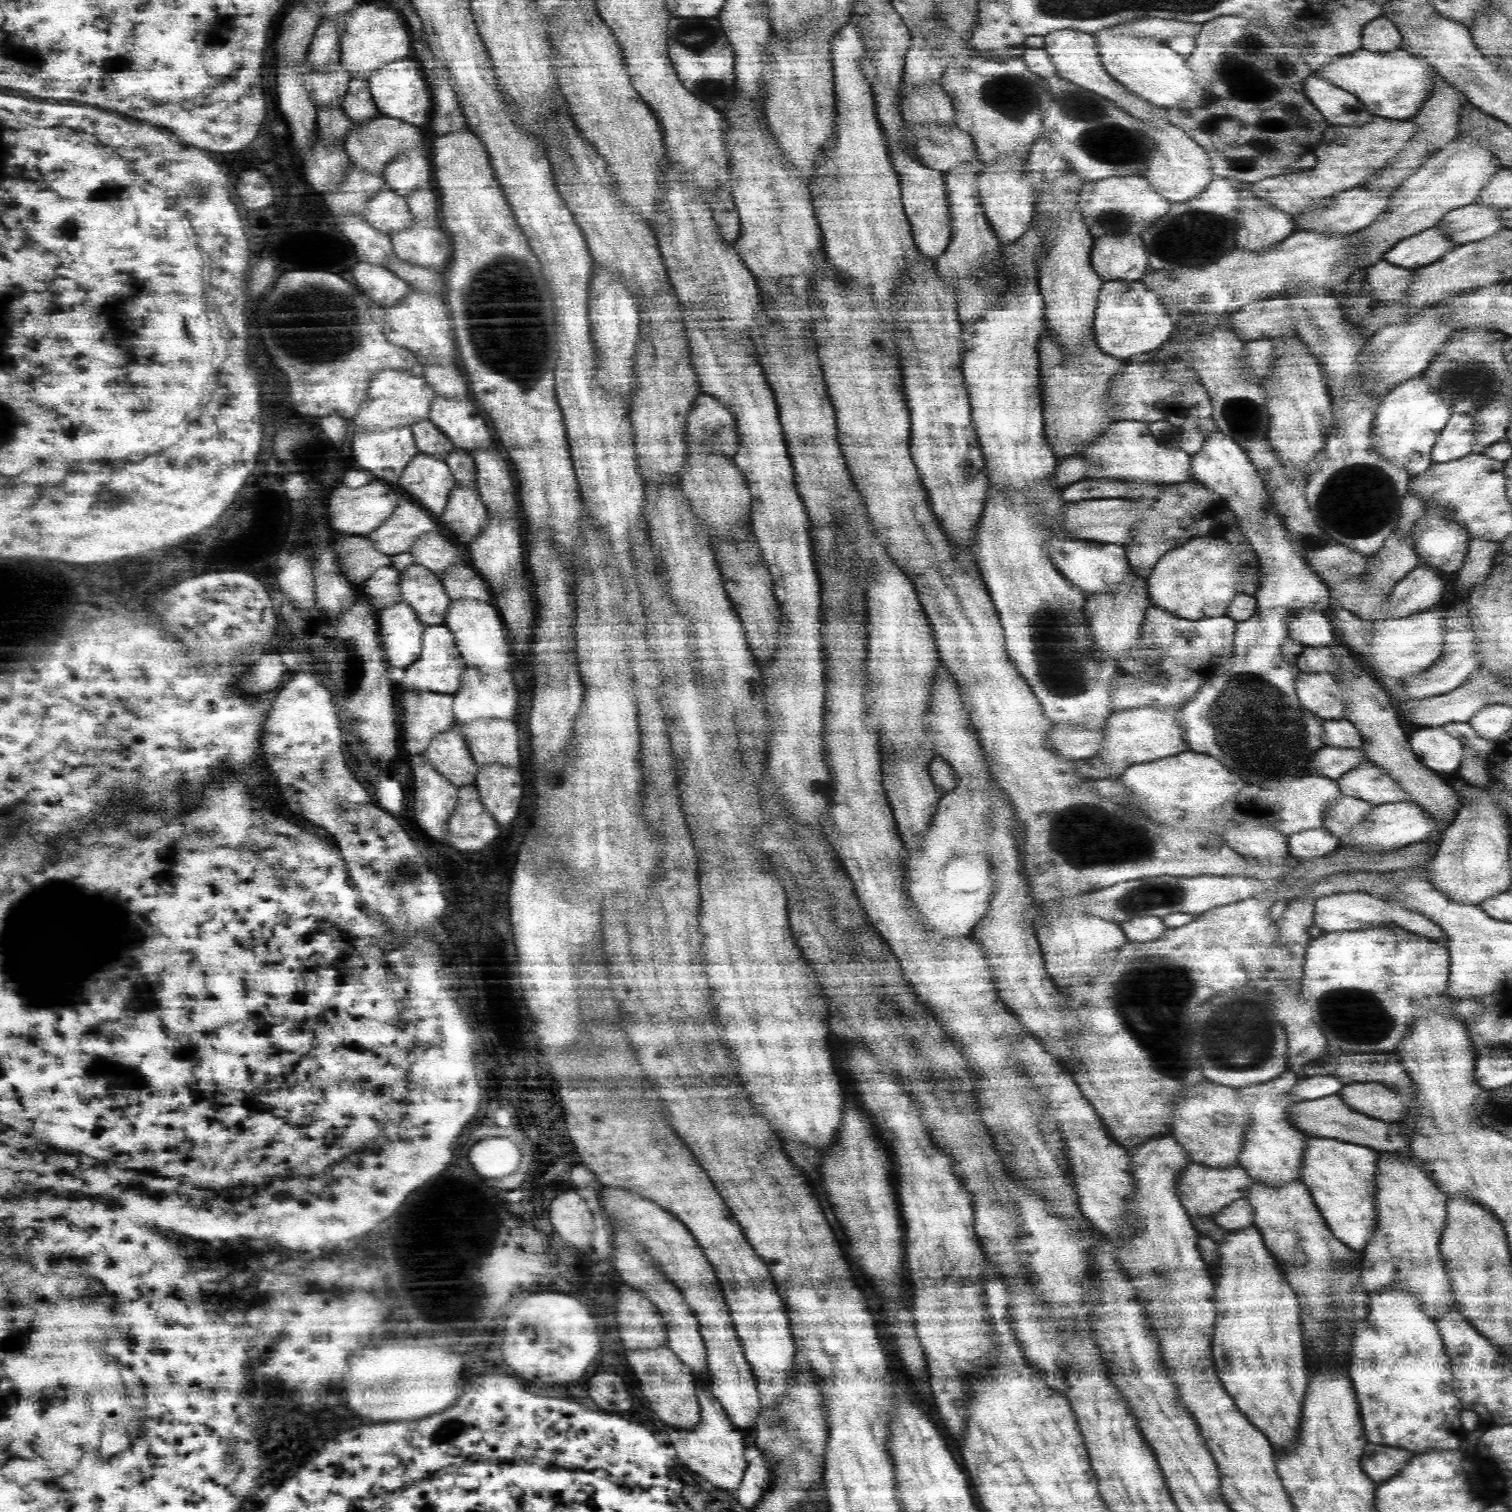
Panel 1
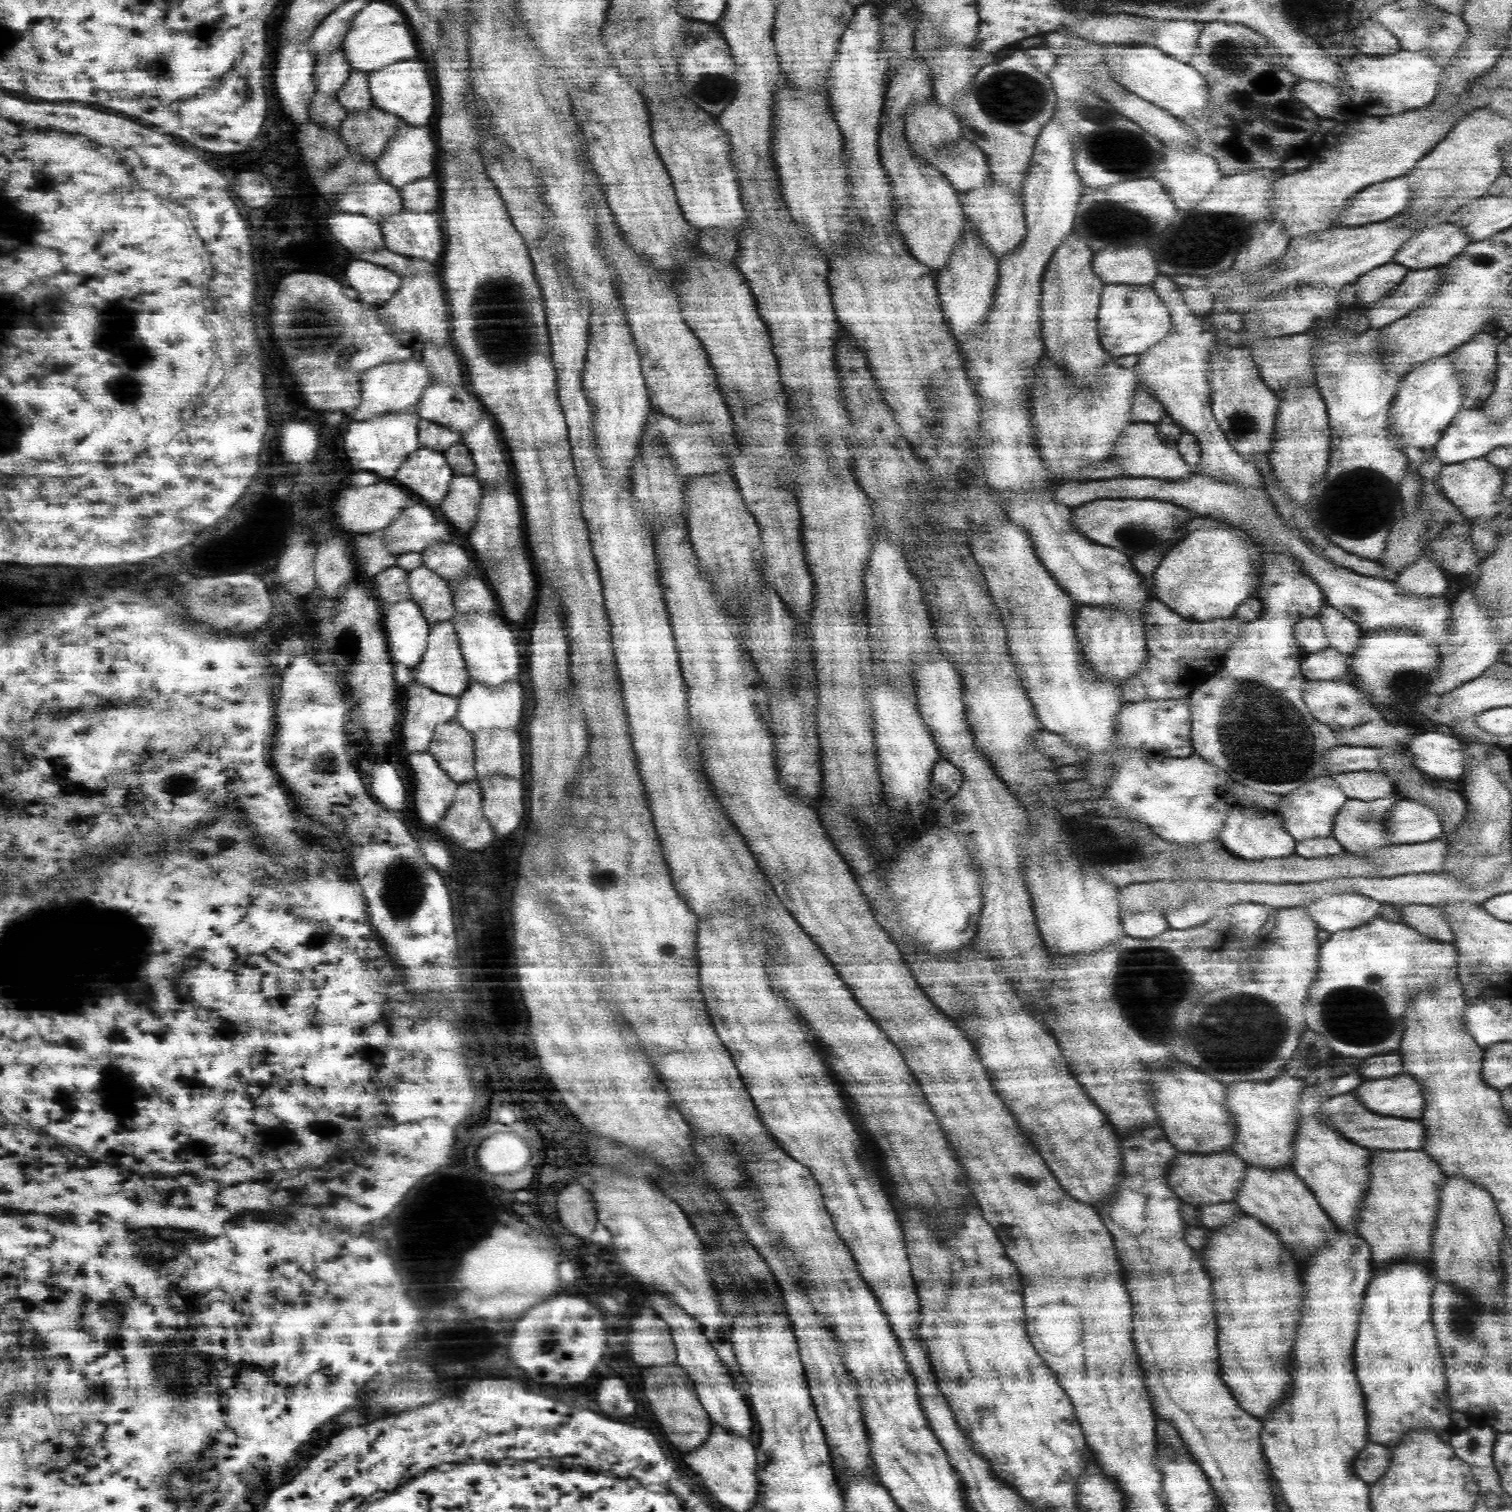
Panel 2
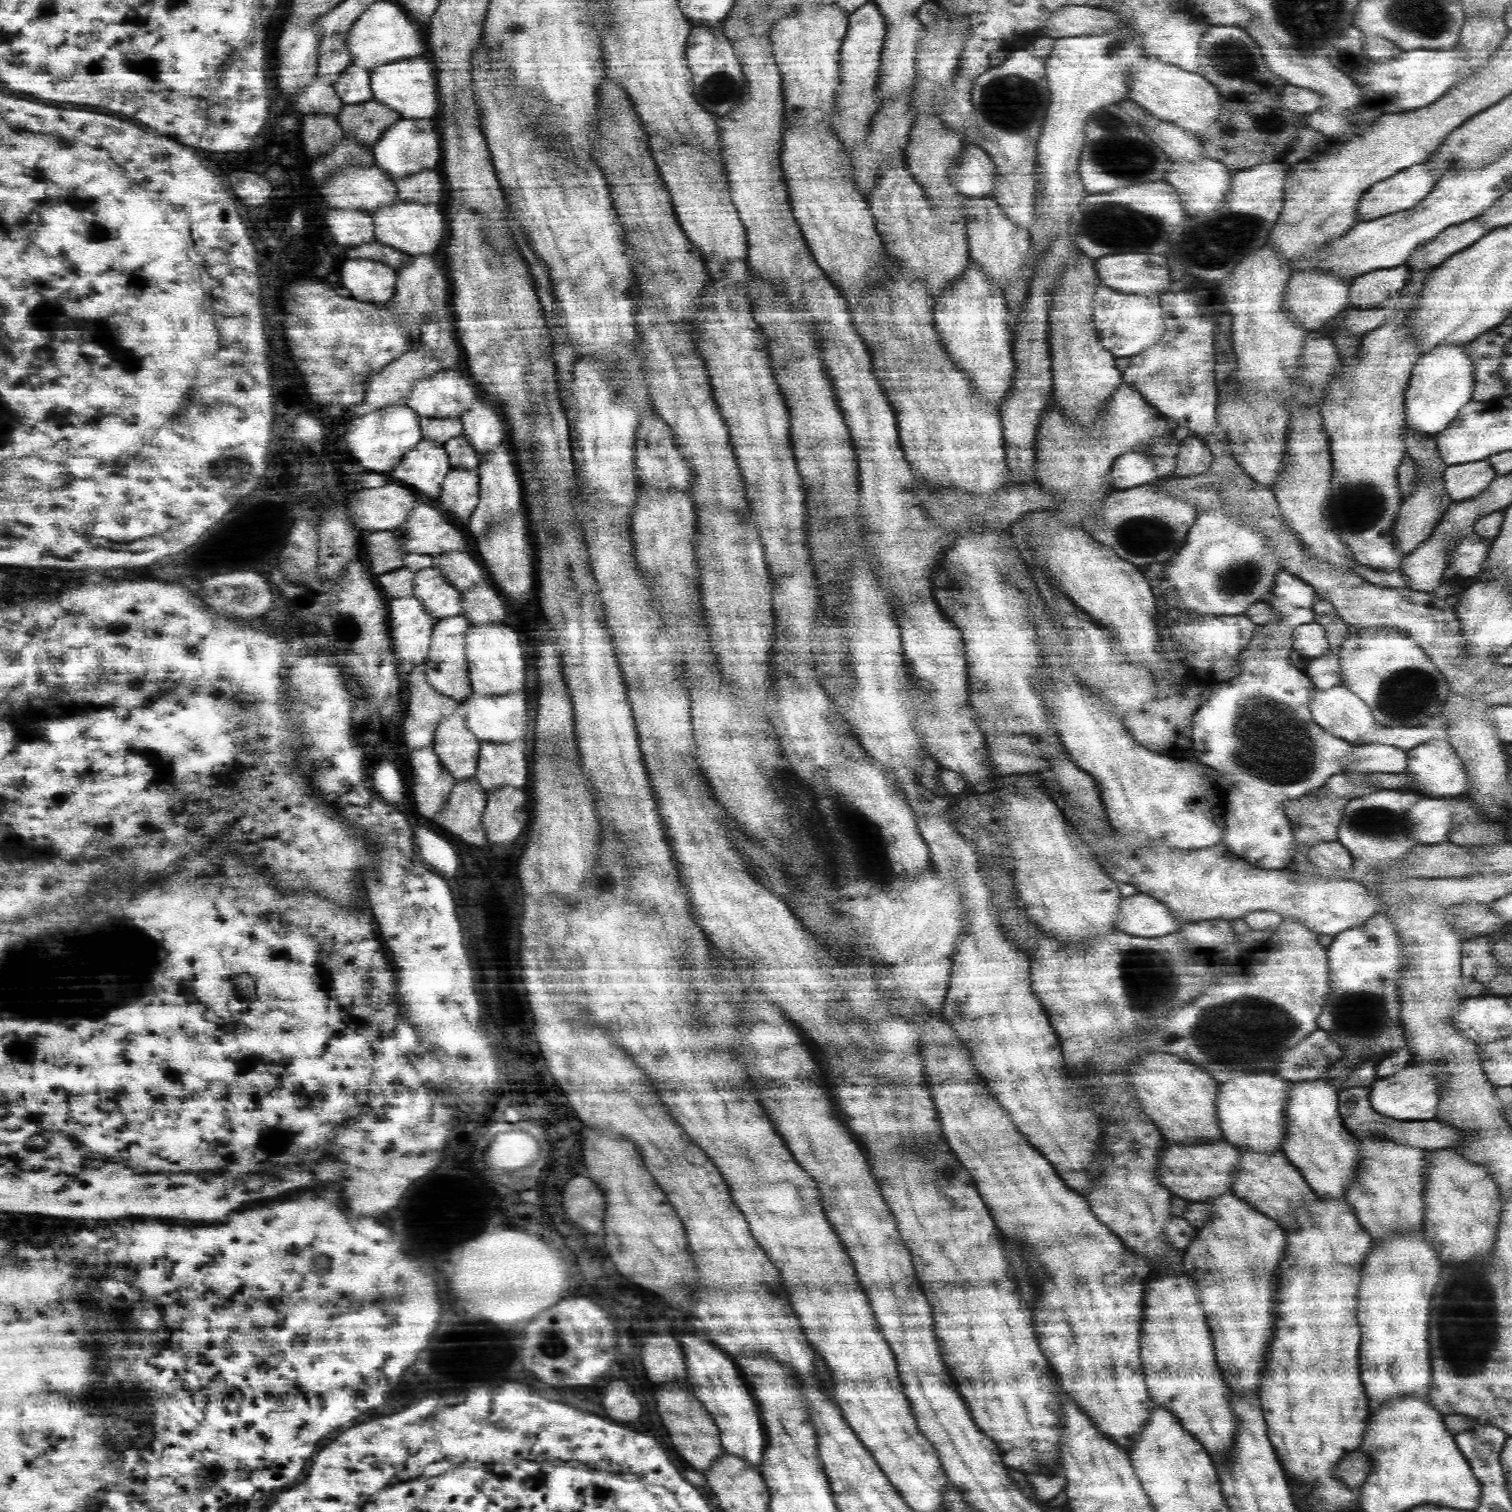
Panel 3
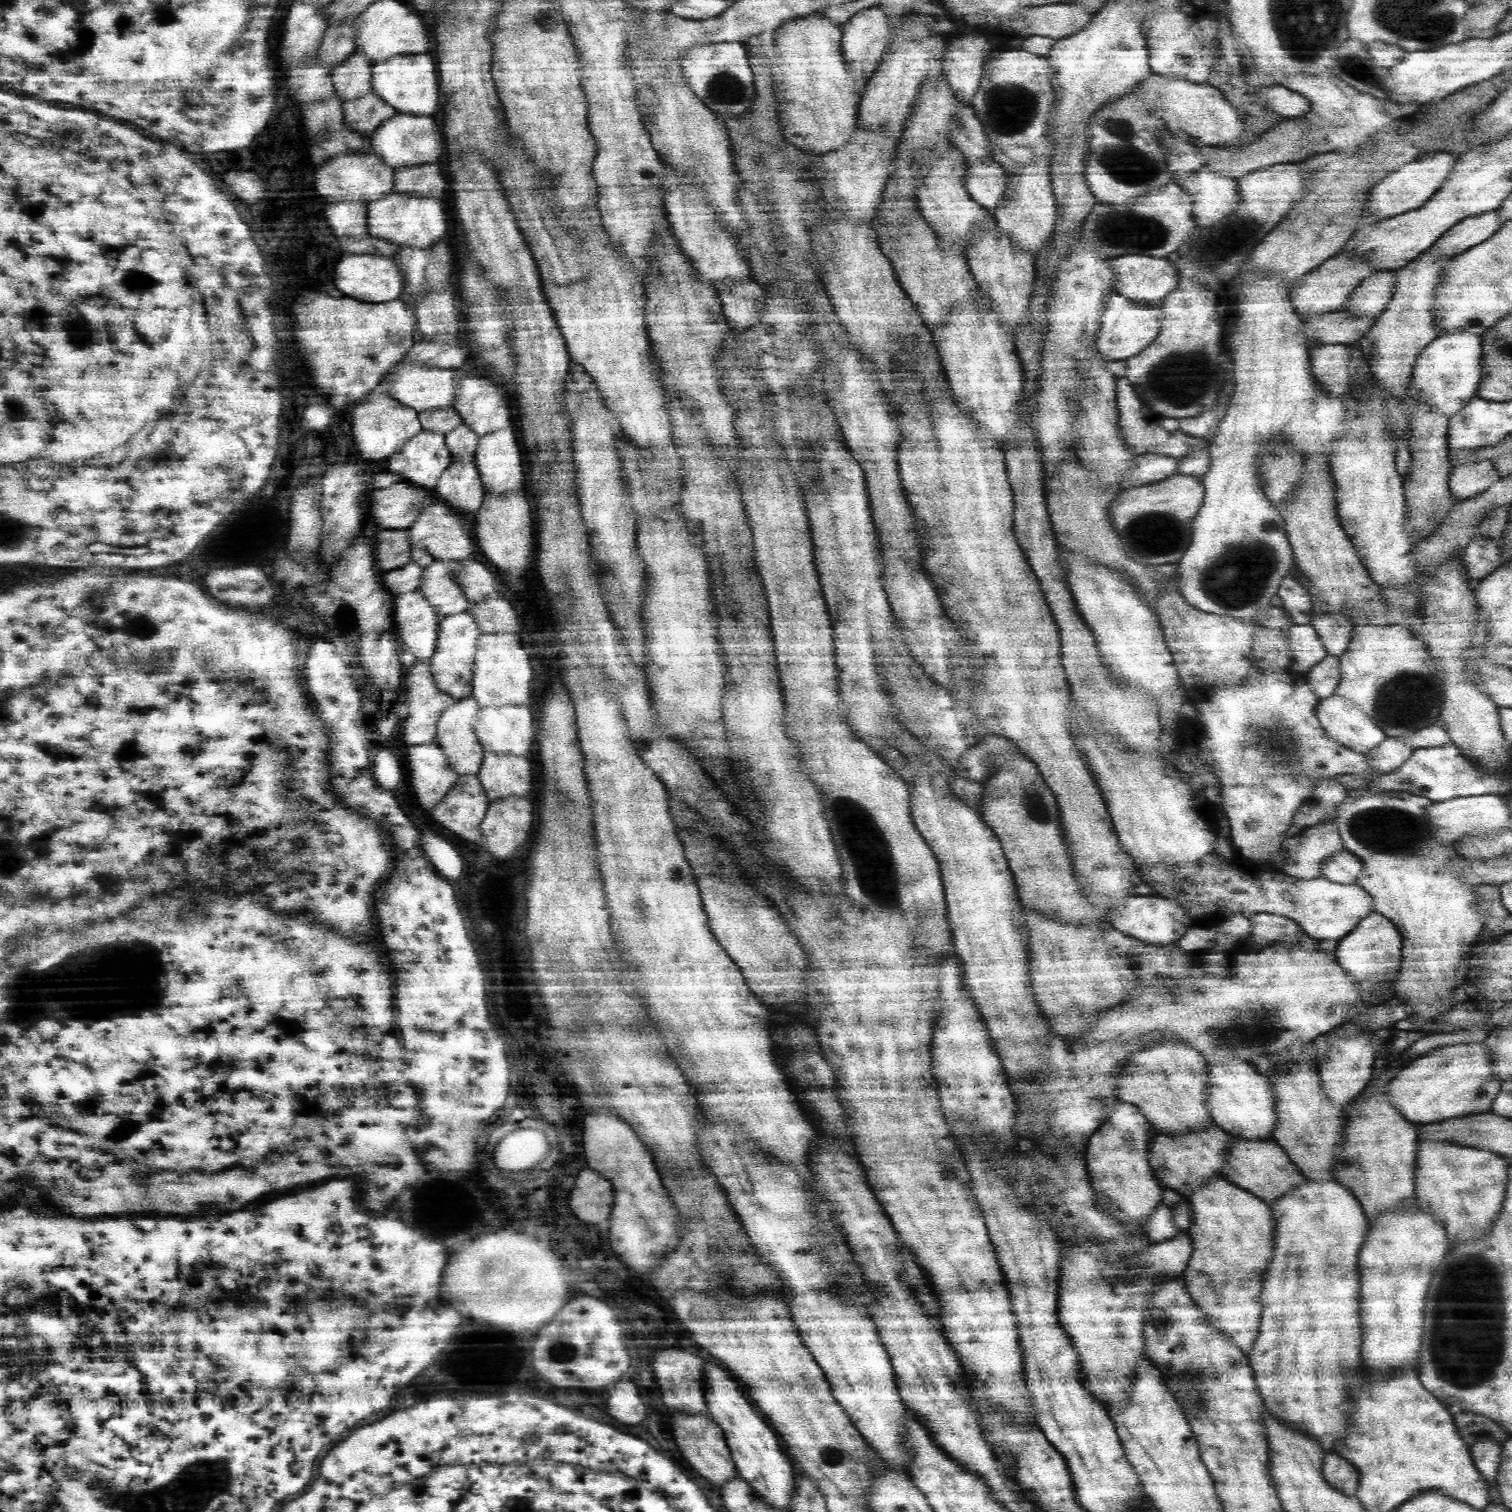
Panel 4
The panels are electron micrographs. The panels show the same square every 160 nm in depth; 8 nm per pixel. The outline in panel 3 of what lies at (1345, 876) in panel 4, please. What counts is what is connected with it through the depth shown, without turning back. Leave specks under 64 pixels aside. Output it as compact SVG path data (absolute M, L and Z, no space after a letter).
M1320 841L1310 844L1306 852L1309 862L1312 865L1323 868L1327 872L1336 872L1336 870L1350 870L1358 862L1349 851L1339 841Z

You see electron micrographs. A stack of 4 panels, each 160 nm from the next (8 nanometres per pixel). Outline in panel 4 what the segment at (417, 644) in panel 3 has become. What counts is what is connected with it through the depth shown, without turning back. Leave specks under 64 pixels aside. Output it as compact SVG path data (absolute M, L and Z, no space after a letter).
M420 590L400 594L394 606L402 644L412 650L412 658L430 658L436 650L441 616Z

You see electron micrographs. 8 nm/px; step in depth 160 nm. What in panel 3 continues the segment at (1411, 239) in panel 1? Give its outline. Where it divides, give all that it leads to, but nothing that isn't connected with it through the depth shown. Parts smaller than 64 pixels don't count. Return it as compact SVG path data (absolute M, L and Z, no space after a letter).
M1476 218L1452 225L1416 248L1406 264L1410 269L1428 270L1441 265L1449 256L1468 248L1490 230Z

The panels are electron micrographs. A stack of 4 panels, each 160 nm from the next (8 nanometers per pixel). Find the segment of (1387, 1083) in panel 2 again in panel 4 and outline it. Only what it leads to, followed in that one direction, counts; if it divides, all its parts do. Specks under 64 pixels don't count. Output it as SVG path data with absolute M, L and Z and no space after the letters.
M1466 1042L1455 1046L1431 1049L1411 1062L1383 1088L1386 1100L1409 1121L1434 1122L1442 1118L1462 1117L1470 1112L1486 1112L1502 1082L1497 1082L1490 1068L1490 1052L1484 1044Z

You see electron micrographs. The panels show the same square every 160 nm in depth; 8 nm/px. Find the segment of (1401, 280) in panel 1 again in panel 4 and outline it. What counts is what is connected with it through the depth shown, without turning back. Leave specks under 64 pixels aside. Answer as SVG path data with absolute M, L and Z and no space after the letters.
M1378 270L1364 278L1351 292L1342 310L1360 318L1378 318L1386 310L1394 294L1395 284L1395 270Z

